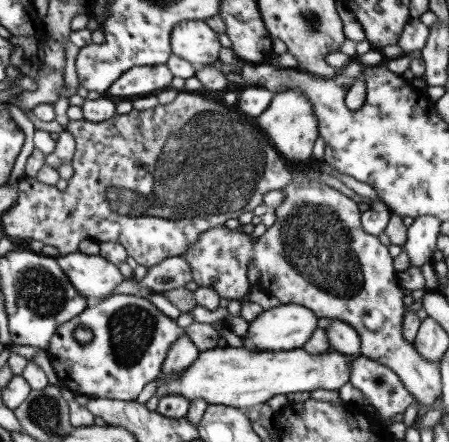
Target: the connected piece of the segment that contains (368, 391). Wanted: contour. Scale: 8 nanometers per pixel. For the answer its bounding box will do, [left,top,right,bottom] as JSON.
[348,354,420,425]

